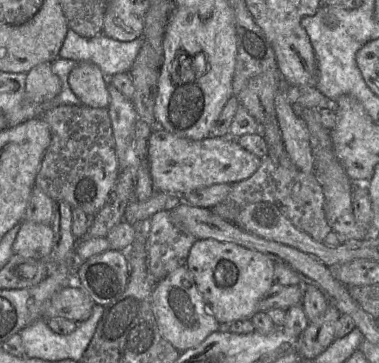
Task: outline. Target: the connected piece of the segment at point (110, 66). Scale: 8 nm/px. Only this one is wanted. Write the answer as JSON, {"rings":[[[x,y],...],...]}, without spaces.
{"rings":[[[69,28],[59,56],[76,62],[91,62],[99,66],[107,78],[129,73],[142,46],[142,38],[122,42],[104,33],[85,38]]]}

